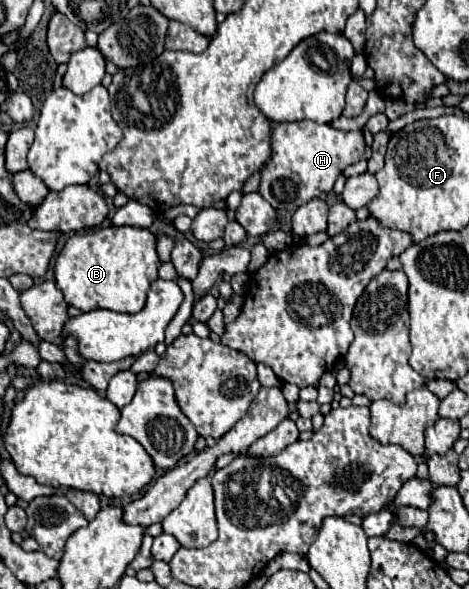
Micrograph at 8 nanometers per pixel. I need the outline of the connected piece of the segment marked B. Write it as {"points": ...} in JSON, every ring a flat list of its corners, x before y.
{"points":[[109,226,71,236,55,260,53,274,55,284,69,306,79,308,81,312,109,308,133,314,145,306,147,290,157,276,159,264,155,236,149,230]]}

